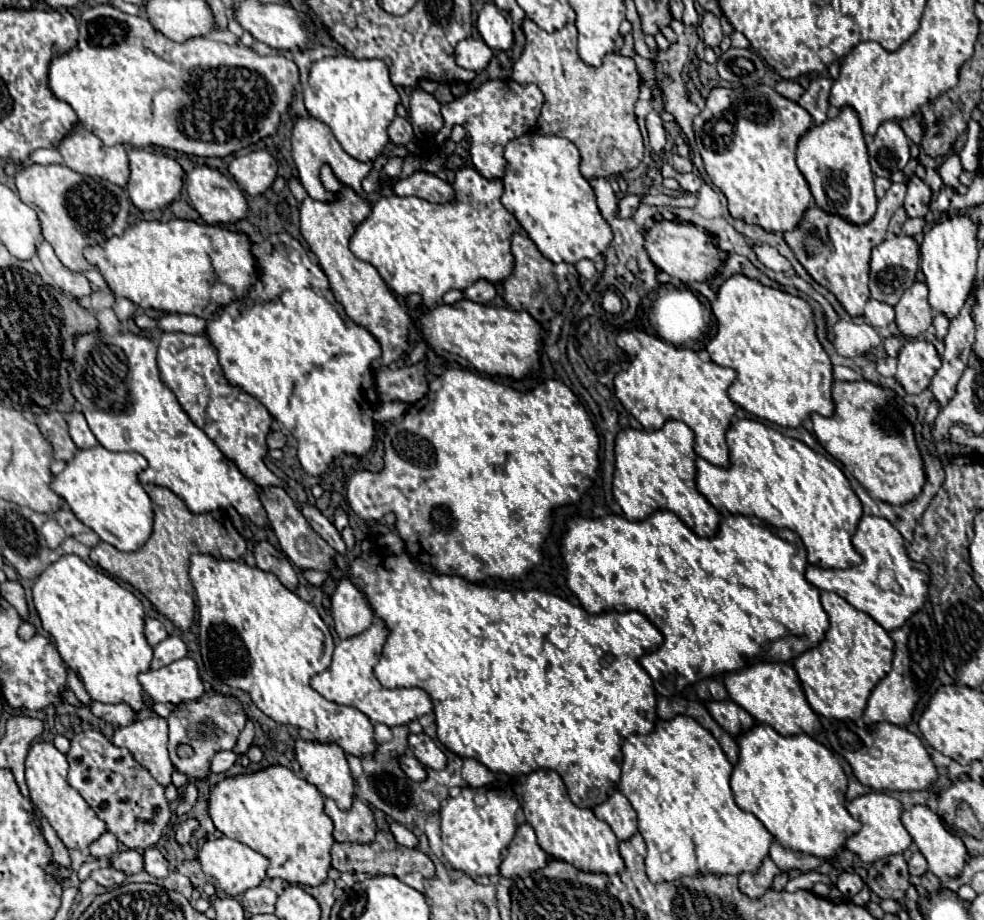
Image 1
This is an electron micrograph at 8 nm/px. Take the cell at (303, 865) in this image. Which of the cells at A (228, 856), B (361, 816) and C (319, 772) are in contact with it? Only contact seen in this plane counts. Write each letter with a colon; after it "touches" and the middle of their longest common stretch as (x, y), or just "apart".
A: touches (252, 850)
B: touches (330, 818)
C: touches (313, 785)

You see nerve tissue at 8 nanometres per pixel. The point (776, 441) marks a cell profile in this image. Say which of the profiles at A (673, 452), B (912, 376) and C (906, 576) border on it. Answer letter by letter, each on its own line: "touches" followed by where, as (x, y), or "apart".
A: touches (701, 492)
B: apart
C: touches (854, 548)

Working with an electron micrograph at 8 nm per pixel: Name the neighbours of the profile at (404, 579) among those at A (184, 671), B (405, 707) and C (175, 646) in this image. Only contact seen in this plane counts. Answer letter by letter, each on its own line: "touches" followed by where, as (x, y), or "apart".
A: apart
B: touches (380, 657)
C: apart

